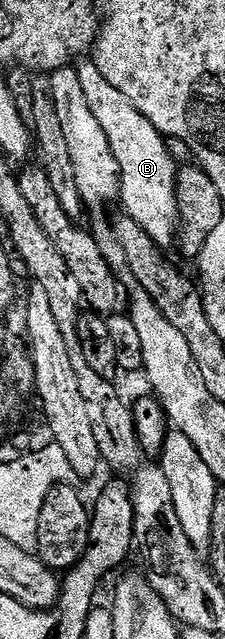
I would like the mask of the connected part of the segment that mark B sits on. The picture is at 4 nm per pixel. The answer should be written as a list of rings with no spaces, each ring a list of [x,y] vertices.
[[[95,62],[84,63],[88,64],[79,65],[76,68],[76,73],[82,82],[82,90],[86,94],[90,110],[94,110],[94,118],[98,118],[98,122],[102,122],[102,128],[106,130],[106,138],[110,138],[110,148],[114,150],[114,156],[118,158],[120,166],[120,197],[122,205],[124,204],[123,211],[130,218],[134,218],[134,222],[138,222],[142,226],[142,230],[146,230],[146,234],[150,234],[150,238],[154,238],[154,242],[158,247],[165,250],[171,249],[171,244],[173,247],[178,240],[180,207],[176,197],[178,165],[170,158],[170,153],[166,148],[166,139],[138,111],[134,106],[134,102],[130,102],[130,98],[126,98],[126,94],[120,93],[119,90],[114,90],[114,86],[110,86],[110,82],[106,82],[106,78],[102,78],[102,74]]]

